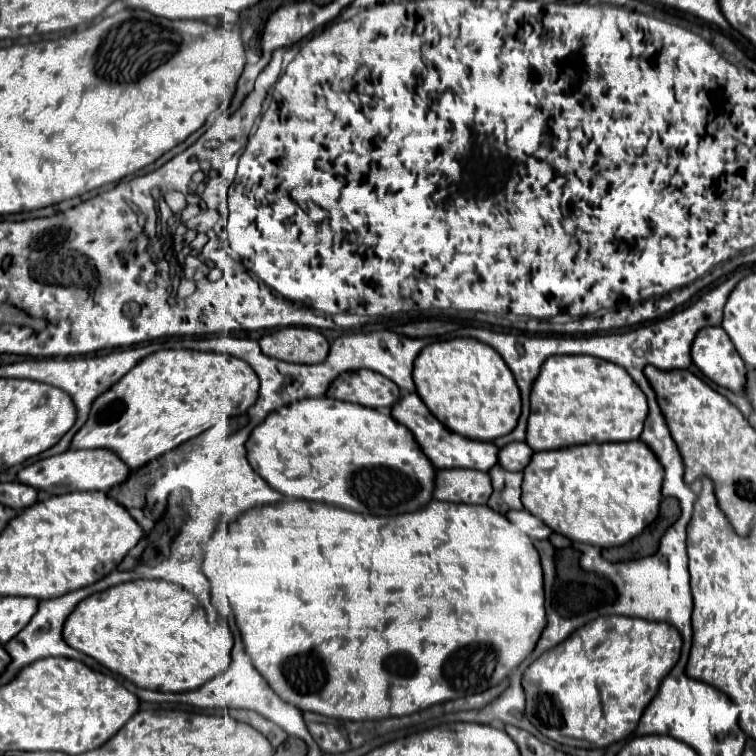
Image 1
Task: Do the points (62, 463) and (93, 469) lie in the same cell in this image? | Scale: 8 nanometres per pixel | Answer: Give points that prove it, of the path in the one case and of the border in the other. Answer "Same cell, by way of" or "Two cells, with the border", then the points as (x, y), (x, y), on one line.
Same cell, by way of (78, 465)

